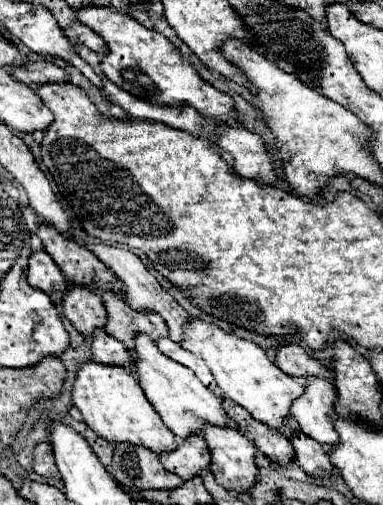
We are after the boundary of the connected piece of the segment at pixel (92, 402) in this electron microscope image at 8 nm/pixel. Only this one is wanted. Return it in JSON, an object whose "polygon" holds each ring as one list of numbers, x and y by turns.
{"polygon":[[94,361,80,363,72,385,72,403,82,413,84,423,112,443,128,441,144,445,156,453,172,451,178,443,178,437,162,423,156,409,146,401,136,379,120,365,102,365]]}

